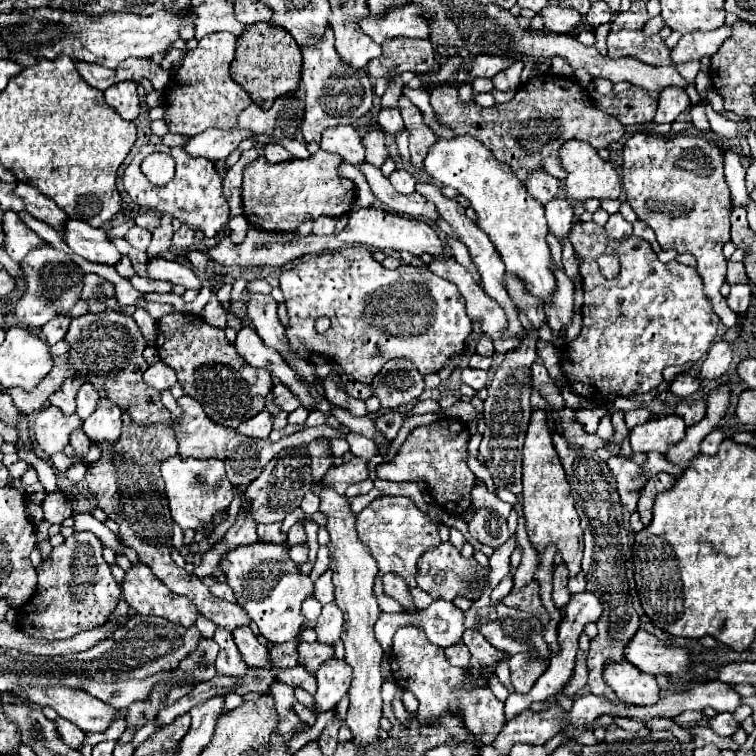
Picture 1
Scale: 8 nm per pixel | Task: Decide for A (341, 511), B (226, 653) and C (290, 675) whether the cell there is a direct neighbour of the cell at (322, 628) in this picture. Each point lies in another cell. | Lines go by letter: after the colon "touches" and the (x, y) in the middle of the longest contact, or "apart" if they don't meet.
A: touches (342, 617)
B: apart
C: apart

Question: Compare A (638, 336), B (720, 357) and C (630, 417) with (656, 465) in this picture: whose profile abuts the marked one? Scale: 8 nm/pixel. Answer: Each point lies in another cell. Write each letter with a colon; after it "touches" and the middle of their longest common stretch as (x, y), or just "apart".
A: apart
B: apart
C: apart

